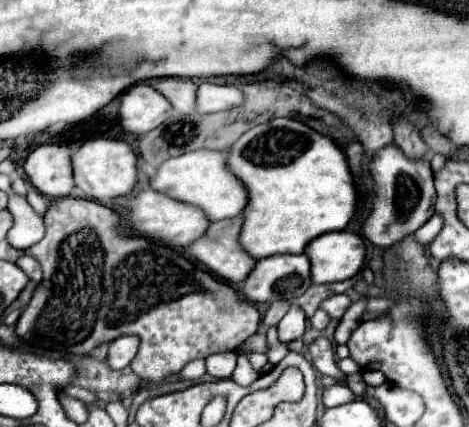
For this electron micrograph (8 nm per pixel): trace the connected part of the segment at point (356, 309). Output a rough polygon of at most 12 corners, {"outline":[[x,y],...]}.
{"outline":[[366,299],[352,303],[342,315],[334,341],[346,343],[360,325]]}

